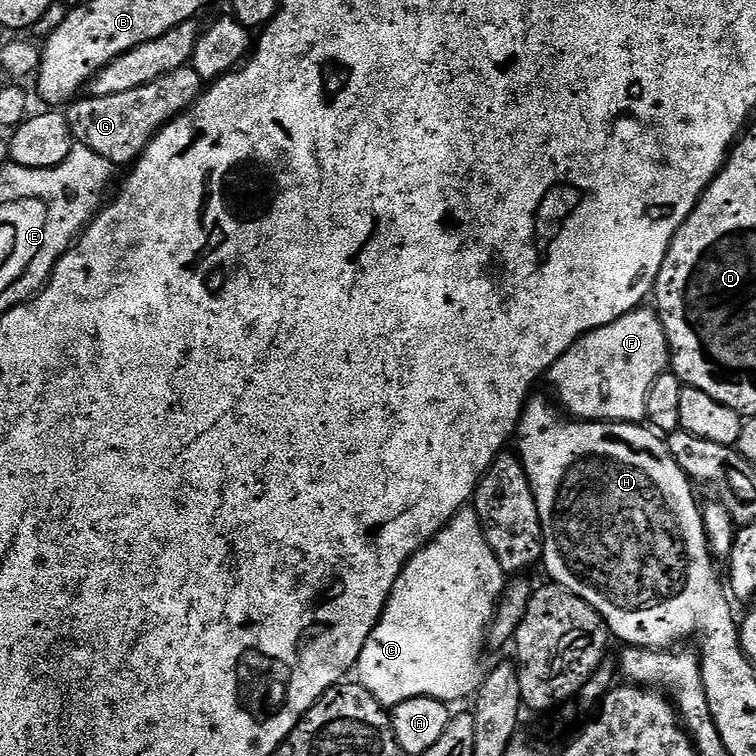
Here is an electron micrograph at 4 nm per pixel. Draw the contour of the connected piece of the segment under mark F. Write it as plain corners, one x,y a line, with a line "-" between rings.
648,306
635,308
622,318
610,322
606,326
596,328
593,332
588,332
585,336
575,340
554,362
554,366
546,373
546,380
556,387
555,399
559,407
563,409
569,417
578,420
615,420
628,424
636,424
643,421
648,415
646,410
646,398
650,386
663,372
669,371
670,353
668,351
668,339
664,333
664,327
660,321
660,313

